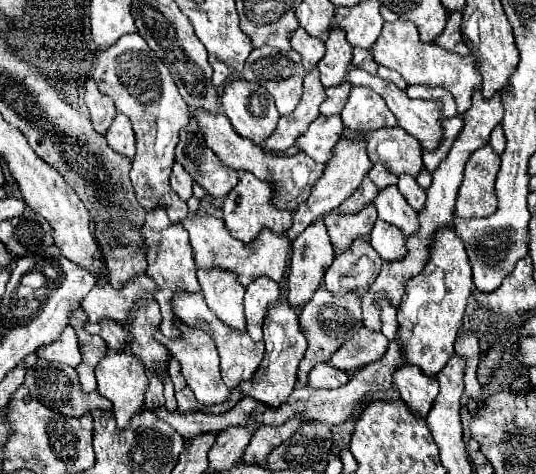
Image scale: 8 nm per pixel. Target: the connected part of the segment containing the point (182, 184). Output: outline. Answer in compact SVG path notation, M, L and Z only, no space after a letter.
M175 161L173 171L171 171L171 189L173 189L183 201L187 201L187 199L193 195L191 187L193 187L193 177L183 169L181 163Z

